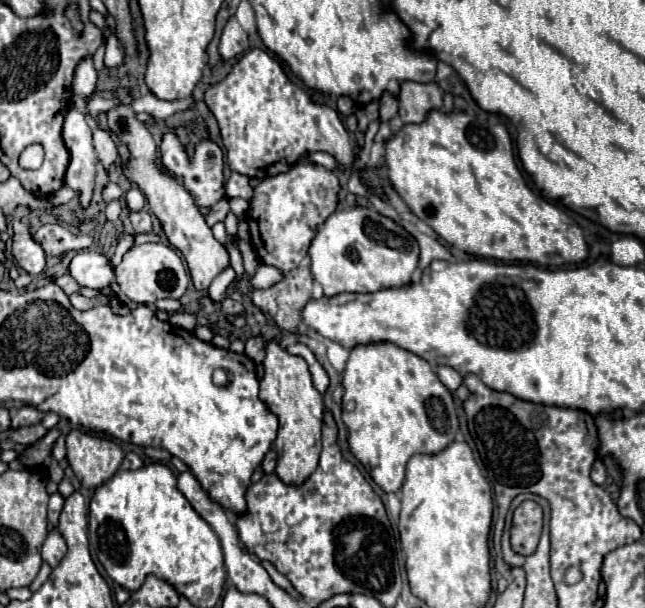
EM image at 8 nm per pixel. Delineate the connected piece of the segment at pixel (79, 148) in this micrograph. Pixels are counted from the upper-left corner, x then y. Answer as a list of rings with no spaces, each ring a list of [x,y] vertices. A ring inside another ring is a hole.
[[[79,110],[67,112],[63,124],[63,142],[71,156],[65,172],[65,186],[71,186],[79,194],[81,208],[87,208],[91,196],[85,194],[85,188],[89,188],[91,178],[95,176],[97,154],[93,148],[91,130]]]

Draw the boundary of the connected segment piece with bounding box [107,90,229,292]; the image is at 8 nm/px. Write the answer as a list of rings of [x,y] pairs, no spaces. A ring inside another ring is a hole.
[[[117,90],[117,98],[123,100],[121,106],[113,108],[107,112],[107,128],[109,134],[113,138],[113,142],[127,142],[129,152],[131,152],[131,160],[123,162],[123,170],[127,174],[127,178],[137,184],[137,188],[147,196],[147,202],[153,210],[153,214],[159,218],[163,232],[167,234],[169,242],[181,250],[183,258],[187,260],[193,284],[199,292],[205,292],[211,284],[211,280],[221,274],[225,268],[229,268],[229,252],[223,244],[219,244],[213,234],[211,228],[207,226],[203,214],[199,212],[199,208],[195,206],[195,200],[189,196],[189,192],[185,192],[185,188],[167,172],[163,172],[157,164],[155,164],[155,156],[157,156],[157,144],[153,142],[149,130],[143,126],[143,122],[139,122],[135,118],[135,112],[127,106],[131,102],[131,98],[127,96],[125,90]]]

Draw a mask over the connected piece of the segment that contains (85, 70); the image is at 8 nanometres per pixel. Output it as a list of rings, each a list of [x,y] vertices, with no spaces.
[[[85,58],[77,66],[77,72],[73,78],[73,96],[87,100],[95,92],[95,84],[97,84],[97,72],[93,68],[93,60]]]

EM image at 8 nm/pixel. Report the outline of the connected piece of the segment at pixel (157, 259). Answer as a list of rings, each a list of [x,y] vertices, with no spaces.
[[[139,244],[131,246],[121,264],[115,268],[119,290],[135,304],[155,304],[157,298],[181,298],[187,290],[189,276],[177,252],[167,244]]]

